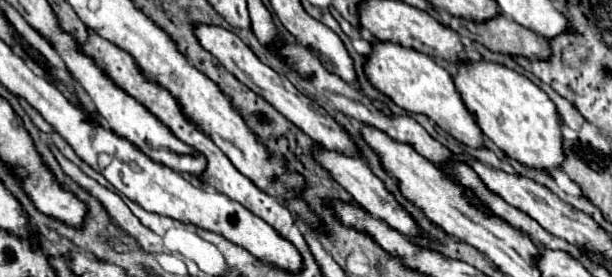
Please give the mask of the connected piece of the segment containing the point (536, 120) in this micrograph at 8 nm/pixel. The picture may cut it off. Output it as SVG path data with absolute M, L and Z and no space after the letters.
M473 61L457 65L453 81L465 105L477 115L481 131L511 159L539 171L561 169L565 161L561 115L549 95L527 77L489 61Z

